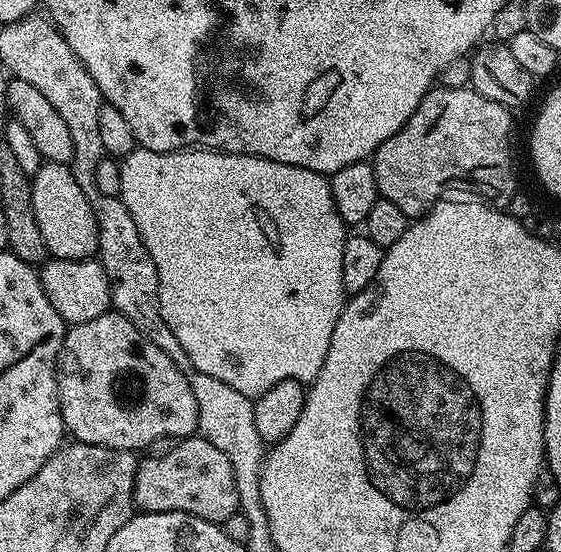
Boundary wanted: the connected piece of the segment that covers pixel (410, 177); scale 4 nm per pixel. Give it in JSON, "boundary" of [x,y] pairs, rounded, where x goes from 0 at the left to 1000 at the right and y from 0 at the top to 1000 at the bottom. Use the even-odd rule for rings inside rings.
{"boundary":[[[775,154],[756,181],[749,181],[742,203],[727,210],[724,223],[667,274],[663,299],[676,353],[699,362],[699,370],[706,370],[727,399],[743,399],[766,382],[775,366],[790,357],[788,342],[800,330],[832,330],[847,337],[868,368],[906,370],[925,342],[916,324],[916,293],[909,288],[909,207],[904,194],[856,174],[838,156],[799,159]]]}

